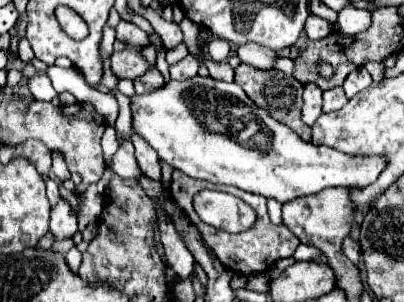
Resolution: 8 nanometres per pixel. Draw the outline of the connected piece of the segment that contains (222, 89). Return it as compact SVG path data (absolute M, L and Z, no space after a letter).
M200 75L188 81L170 81L168 85L146 95L134 95L132 125L156 149L158 157L174 169L210 183L234 185L242 191L262 195L266 199L276 199L280 203L320 193L326 187L364 189L372 185L388 165L386 157L356 157L326 145L312 145L302 141L288 125L276 121L254 101L250 101L240 85Z

